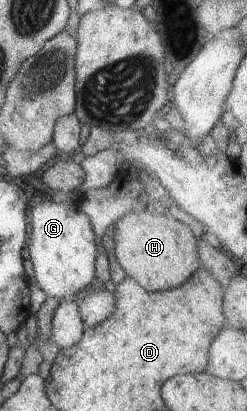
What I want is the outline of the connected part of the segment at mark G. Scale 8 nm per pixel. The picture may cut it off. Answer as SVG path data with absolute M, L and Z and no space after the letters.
M45 200L28 210L29 260L33 265L34 282L45 293L46 297L74 298L80 290L87 289L94 280L95 259L98 255L95 235L86 214L80 211L77 202Z

